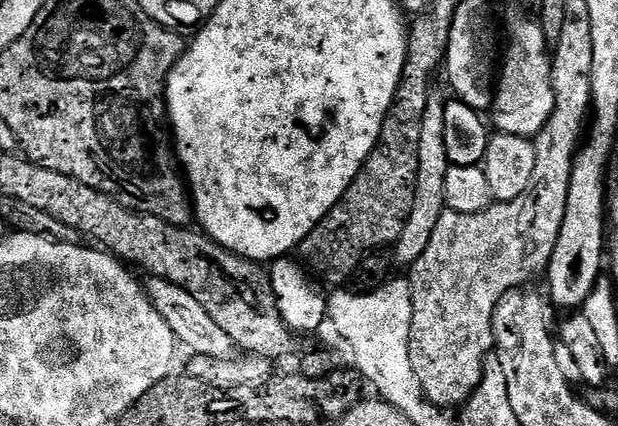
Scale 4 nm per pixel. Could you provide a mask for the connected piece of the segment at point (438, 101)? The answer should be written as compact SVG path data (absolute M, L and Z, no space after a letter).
M437 92L430 93L427 108L423 112L423 124L419 128L419 176L415 180L415 205L411 208L411 216L407 216L407 224L403 224L403 232L399 232L396 242L391 246L396 265L398 262L404 268L411 268L415 260L423 256L427 243L435 233L435 224L439 224L439 216L443 216L447 209L443 187L451 163L445 139L445 104L444 97L440 98Z

